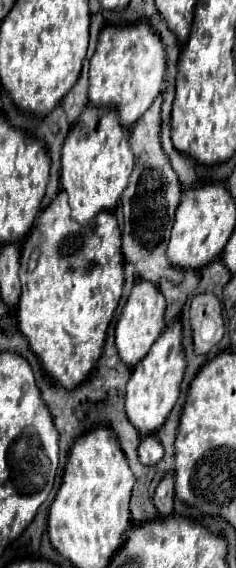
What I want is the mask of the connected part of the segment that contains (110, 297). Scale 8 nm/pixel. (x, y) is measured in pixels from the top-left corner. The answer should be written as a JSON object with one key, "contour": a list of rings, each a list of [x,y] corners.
{"contour":[[[60,190],[58,196],[40,212],[28,240],[24,242],[20,258],[22,296],[16,312],[18,328],[28,338],[30,348],[38,354],[48,374],[68,390],[88,378],[102,354],[108,324],[122,296],[122,264],[124,258],[120,252],[120,228],[116,216],[112,212],[100,212],[92,224],[76,224],[64,190]]]}

